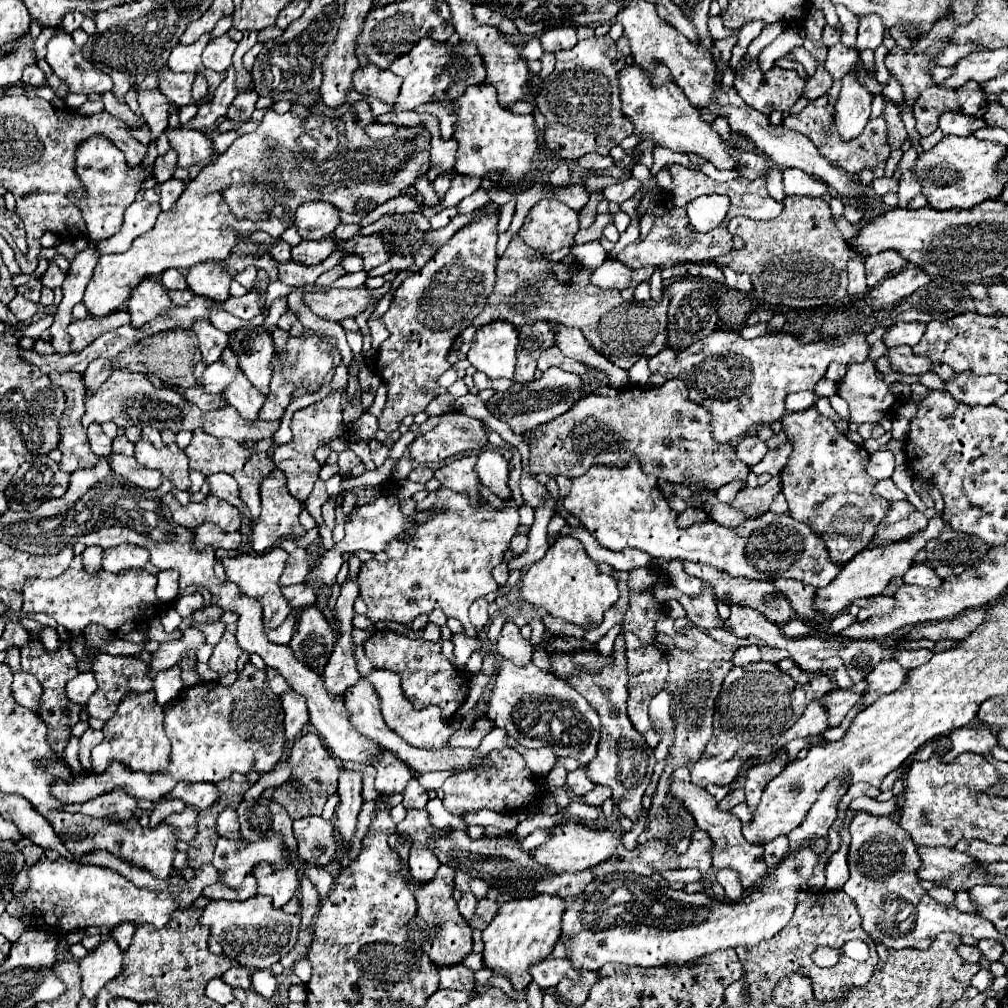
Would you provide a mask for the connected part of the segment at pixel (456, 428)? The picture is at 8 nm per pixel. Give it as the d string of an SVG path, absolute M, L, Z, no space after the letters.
M451 409L449 413L441 415L439 423L435 429L431 429L429 433L417 437L411 445L409 445L409 457L415 461L415 463L439 463L439 461L445 461L449 457L455 457L457 453L465 453L465 451L481 451L489 445L487 441L487 431L485 431L485 425L483 421L475 419L475 417L469 417L457 409Z

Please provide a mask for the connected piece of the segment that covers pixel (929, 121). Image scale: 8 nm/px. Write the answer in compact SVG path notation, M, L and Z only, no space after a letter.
M967 81L963 87L957 89L945 89L941 85L933 85L931 89L919 95L919 101L915 101L913 109L913 117L917 121L915 127L923 137L927 137L937 129L939 117L945 111L981 117L985 107L987 99L985 93L979 89L977 81Z

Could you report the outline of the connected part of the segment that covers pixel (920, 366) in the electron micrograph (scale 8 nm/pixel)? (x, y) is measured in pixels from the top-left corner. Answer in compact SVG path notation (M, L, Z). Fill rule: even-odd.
M899 345L891 347L885 351L885 357L889 359L889 365L895 373L905 373L905 375L917 375L917 373L927 373L931 361L927 357L917 357L913 355L909 345Z

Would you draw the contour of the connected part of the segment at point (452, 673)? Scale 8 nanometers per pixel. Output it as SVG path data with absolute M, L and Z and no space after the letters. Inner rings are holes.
M375 631L365 641L365 657L377 669L389 669L401 675L401 687L407 699L417 707L423 709L427 705L437 705L443 713L443 719L449 719L457 707L463 703L467 695L467 679L457 673L457 669L443 657L441 645L423 639L409 639L407 635L399 635L393 631Z

